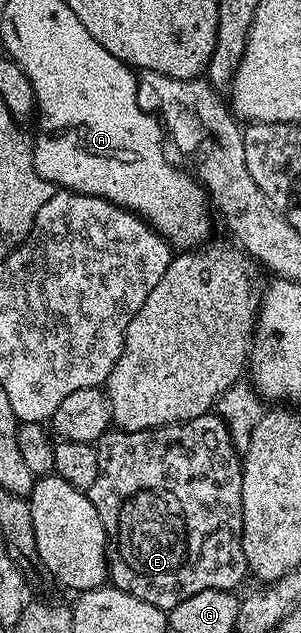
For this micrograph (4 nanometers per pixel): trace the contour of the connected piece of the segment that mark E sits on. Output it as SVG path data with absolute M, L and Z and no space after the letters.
M211 411L191 421L182 421L179 425L162 425L158 429L141 429L140 431L107 431L96 442L98 451L98 474L96 483L88 491L91 503L100 515L100 523L104 523L106 532L106 567L109 584L120 591L128 591L128 595L136 595L136 599L144 599L144 603L152 603L152 607L172 610L176 603L184 603L191 595L209 589L237 590L237 585L248 577L244 547L242 546L242 528L244 527L244 511L242 510L242 457L230 438L228 427L217 412Z

